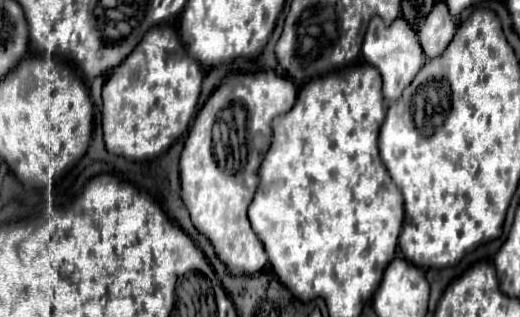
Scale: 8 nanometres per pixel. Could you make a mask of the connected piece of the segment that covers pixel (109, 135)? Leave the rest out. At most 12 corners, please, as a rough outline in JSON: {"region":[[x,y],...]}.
{"region":[[154,26],[106,80],[106,150],[166,152],[196,114],[202,66]]}

